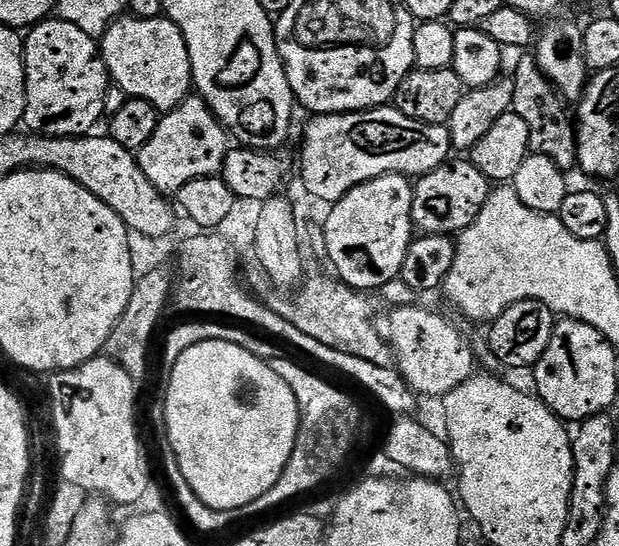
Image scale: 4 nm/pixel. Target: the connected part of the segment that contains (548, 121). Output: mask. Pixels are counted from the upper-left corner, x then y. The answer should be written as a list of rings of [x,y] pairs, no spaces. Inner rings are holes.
[[[532,56],[517,64],[516,71],[510,75],[510,81],[514,88],[511,113],[522,116],[522,120],[526,120],[526,128],[530,128],[529,151],[550,156],[550,160],[554,160],[560,170],[571,171],[571,166],[573,168],[577,165],[576,126],[573,115],[568,115],[569,107],[557,92],[556,86],[545,76]]]

